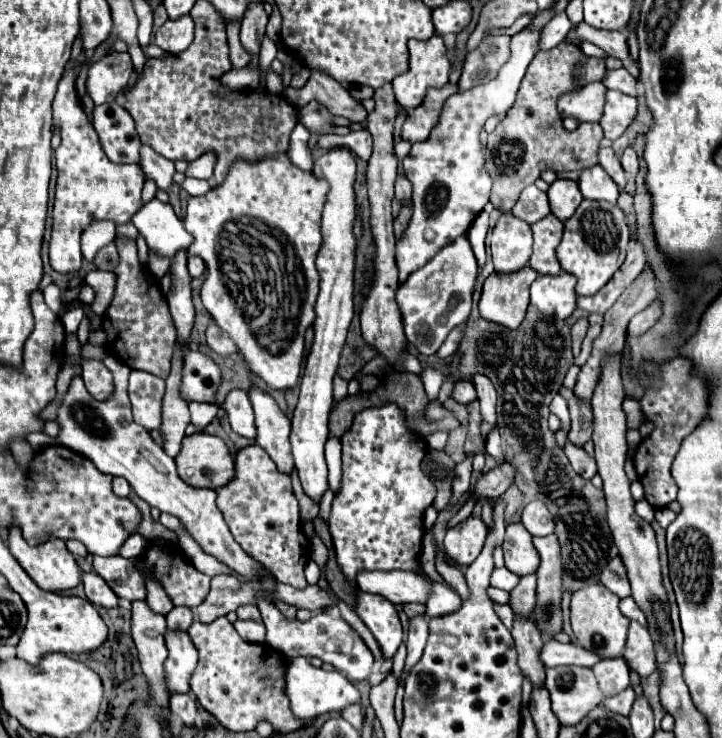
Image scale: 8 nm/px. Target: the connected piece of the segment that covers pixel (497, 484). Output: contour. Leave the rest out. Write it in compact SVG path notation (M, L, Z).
M504 461L502 465L494 467L492 471L484 473L478 483L476 483L476 489L474 489L474 497L500 497L512 483L514 483L514 477L516 477L516 467L514 463L510 461Z

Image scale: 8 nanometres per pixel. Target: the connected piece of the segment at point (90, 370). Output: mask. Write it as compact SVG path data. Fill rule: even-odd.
M84 359L82 361L82 379L86 383L86 389L98 399L104 401L112 395L114 391L114 383L112 383L112 375L106 369L106 365L102 361L94 361L94 359Z

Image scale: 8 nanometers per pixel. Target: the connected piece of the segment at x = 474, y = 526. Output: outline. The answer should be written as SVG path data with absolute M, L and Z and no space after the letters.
M468 517L446 531L444 551L460 567L468 567L482 551L486 539L486 525L478 517Z

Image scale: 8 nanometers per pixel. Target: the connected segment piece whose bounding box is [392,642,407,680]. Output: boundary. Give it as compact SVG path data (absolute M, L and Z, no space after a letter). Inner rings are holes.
M402 642L396 654L393 657L393 666L392 666L392 672L394 673L394 675L398 680L400 678L401 671L404 667L406 656L407 656L407 648L405 643Z

